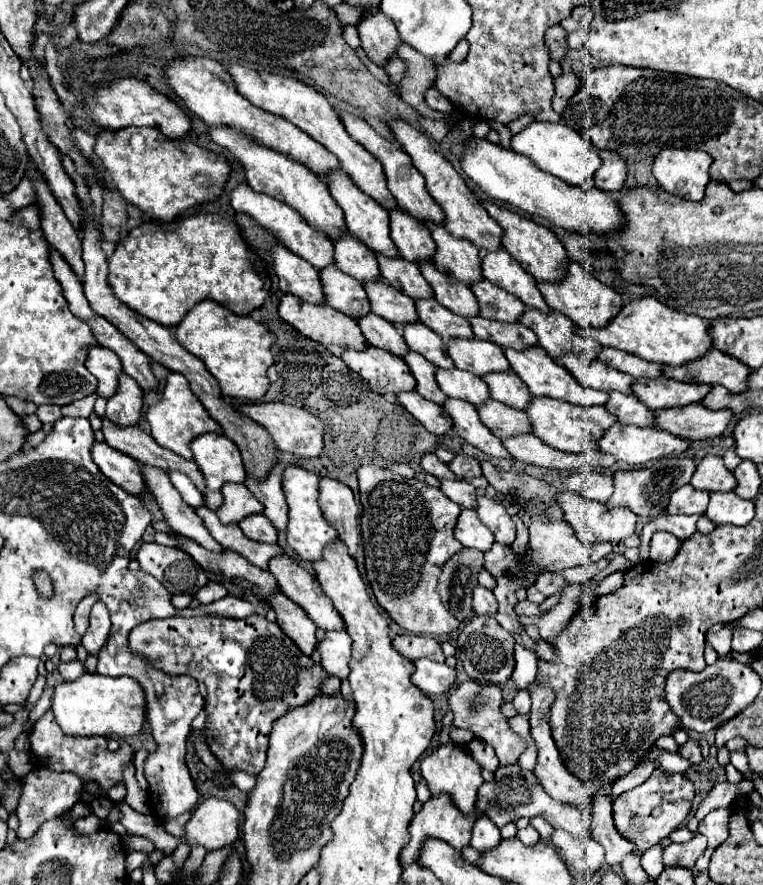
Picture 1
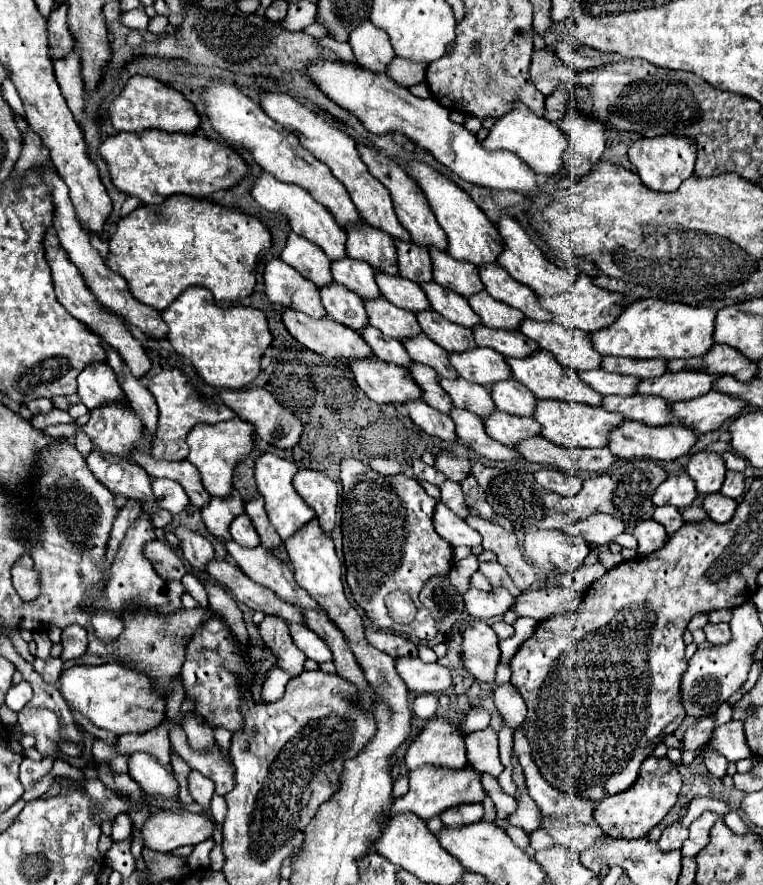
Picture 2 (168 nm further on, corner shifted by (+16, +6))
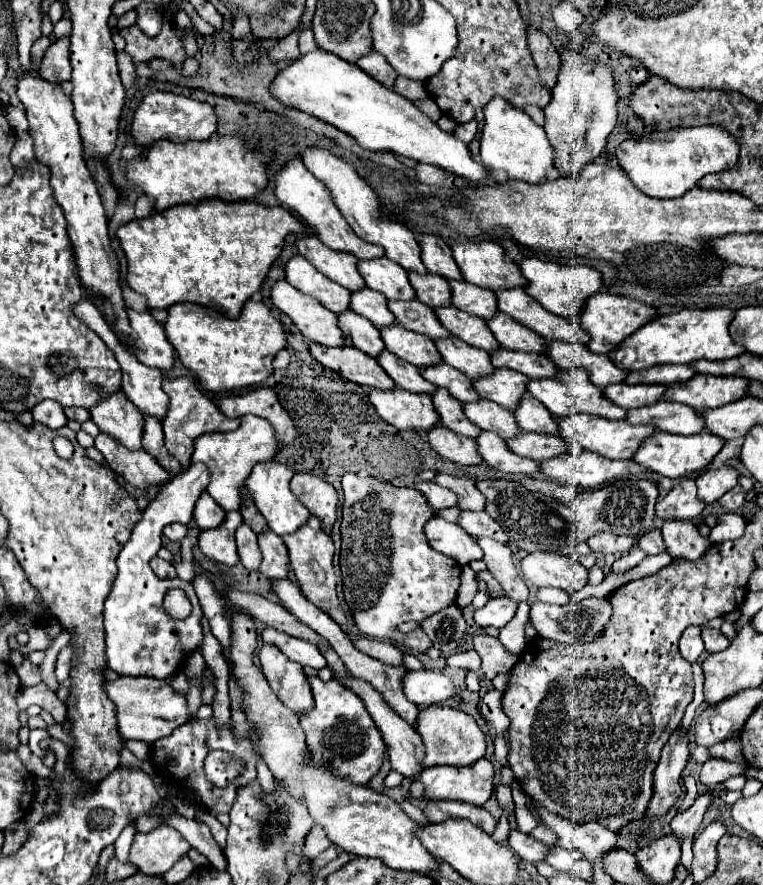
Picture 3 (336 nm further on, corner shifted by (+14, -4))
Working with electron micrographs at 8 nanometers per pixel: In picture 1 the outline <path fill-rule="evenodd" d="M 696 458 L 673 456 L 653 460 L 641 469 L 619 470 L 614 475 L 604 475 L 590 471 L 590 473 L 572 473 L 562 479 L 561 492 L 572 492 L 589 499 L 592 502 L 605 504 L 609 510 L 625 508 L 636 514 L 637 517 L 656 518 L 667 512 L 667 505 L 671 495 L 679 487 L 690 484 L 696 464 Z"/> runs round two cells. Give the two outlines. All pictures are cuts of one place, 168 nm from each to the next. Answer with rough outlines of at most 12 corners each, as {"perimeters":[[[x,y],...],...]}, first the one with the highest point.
{"perimeters":[[[696,458],[653,460],[612,475],[609,510],[637,517],[667,512],[690,484]],[[590,471],[562,479],[561,492],[605,504],[614,492],[610,475]]]}

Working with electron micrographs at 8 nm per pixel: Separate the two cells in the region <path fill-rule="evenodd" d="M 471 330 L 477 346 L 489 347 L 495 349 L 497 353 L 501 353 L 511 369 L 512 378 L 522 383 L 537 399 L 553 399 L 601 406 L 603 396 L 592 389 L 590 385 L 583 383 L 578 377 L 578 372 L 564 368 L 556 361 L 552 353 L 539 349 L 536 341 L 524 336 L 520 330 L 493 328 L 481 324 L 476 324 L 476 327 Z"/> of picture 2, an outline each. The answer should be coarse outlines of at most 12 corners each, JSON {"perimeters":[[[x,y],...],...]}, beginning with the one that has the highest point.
{"perimeters":[[[476,324],[477,346],[504,358],[530,356],[536,341],[518,329]],[[537,348],[507,357],[512,378],[537,399],[601,406],[603,396]]]}

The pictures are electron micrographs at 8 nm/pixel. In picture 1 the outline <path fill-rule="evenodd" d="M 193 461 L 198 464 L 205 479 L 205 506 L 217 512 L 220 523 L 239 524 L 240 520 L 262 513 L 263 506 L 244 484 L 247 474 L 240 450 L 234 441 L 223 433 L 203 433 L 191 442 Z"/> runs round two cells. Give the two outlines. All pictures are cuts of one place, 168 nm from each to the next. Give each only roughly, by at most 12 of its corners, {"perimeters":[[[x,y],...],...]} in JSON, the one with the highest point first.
{"perimeters":[[[223,433],[191,442],[205,479],[205,506],[218,512],[225,483],[247,478],[240,450]],[[225,483],[220,523],[239,524],[263,506],[246,485]]]}

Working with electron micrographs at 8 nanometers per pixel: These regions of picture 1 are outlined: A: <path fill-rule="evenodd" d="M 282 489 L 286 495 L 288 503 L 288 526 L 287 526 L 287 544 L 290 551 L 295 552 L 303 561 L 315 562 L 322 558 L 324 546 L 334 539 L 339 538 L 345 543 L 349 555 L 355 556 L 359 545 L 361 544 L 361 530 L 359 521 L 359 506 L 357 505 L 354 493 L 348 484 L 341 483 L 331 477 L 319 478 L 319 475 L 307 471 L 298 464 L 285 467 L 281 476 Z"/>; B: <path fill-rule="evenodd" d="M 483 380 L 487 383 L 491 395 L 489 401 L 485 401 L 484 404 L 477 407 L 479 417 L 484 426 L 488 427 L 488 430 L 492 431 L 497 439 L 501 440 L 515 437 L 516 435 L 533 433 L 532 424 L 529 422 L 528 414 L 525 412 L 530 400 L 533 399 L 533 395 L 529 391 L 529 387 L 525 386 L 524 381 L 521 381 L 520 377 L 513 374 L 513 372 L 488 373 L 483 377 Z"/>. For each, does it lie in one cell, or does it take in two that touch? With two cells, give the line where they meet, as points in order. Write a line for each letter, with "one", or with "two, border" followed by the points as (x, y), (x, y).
A: two, border (320, 478), (317, 484), (317, 504), (323, 517), (336, 531), (338, 537)
B: two, border (491, 399), (494, 398), (499, 402), (524, 411)

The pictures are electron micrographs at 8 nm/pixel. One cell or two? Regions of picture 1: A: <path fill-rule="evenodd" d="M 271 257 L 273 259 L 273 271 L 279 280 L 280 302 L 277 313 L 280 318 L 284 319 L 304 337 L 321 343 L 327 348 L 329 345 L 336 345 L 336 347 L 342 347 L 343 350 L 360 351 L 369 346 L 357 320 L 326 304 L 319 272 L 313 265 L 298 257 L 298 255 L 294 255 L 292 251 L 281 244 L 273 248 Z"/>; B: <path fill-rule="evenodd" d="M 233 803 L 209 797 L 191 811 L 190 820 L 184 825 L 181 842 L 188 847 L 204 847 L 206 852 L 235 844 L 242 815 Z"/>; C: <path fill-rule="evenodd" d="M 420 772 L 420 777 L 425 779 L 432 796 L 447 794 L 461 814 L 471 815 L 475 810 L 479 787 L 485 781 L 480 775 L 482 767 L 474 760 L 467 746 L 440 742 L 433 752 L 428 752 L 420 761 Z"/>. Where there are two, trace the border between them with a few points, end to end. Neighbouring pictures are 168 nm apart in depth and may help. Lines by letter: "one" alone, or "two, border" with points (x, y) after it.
A: two, border (280, 295), (289, 293), (314, 304), (325, 304)
B: one
C: one

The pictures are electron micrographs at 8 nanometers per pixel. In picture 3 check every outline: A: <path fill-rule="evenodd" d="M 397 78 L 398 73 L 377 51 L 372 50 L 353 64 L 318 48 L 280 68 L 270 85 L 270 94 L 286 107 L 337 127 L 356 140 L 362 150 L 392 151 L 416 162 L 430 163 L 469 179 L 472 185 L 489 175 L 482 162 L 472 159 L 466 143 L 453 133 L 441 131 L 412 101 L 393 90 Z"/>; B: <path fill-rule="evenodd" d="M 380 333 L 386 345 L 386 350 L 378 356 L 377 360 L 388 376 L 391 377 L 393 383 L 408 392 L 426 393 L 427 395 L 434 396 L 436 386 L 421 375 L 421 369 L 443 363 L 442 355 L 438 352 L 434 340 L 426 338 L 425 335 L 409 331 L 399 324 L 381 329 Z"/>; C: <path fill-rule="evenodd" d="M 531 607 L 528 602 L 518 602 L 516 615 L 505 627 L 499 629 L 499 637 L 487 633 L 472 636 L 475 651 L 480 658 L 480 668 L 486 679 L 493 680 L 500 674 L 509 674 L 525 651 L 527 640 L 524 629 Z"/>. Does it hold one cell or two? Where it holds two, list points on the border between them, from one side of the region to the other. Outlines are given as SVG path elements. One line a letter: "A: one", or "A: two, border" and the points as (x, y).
A: two, border (354, 64), (371, 78), (392, 89)
B: two, border (386, 350), (411, 362), (420, 369)
C: two, border (496, 638), (510, 651), (516, 652), (519, 655)

